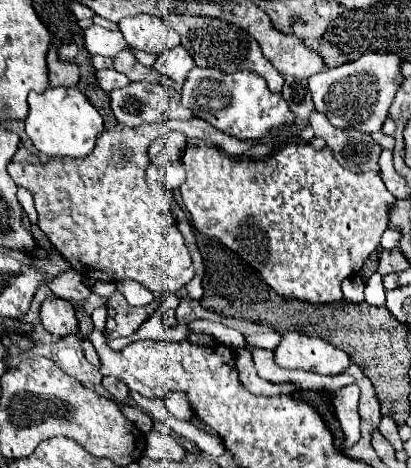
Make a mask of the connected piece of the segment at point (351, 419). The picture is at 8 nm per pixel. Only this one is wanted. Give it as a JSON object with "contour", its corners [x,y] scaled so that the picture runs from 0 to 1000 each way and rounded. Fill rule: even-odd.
{"contour":[[[849,821],[825,829],[820,838],[805,842],[805,859],[815,872],[815,885],[830,902],[830,919],[835,919],[835,957],[854,957],[859,949],[869,949],[869,940],[878,936],[873,923],[873,880],[869,880],[869,859],[873,859],[873,825],[869,821]]]}

